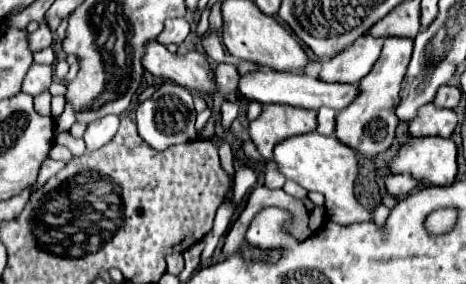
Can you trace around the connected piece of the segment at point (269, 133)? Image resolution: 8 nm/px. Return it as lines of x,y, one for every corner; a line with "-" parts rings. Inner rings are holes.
263,106
263,112
257,120
251,122
249,126
249,136
251,136
251,142
255,144
257,152
265,158
265,160
271,160
273,156
273,146
289,136
295,136
295,134
307,134
307,132
313,132
317,128
317,120
315,120
317,112
315,110
299,110
295,106

